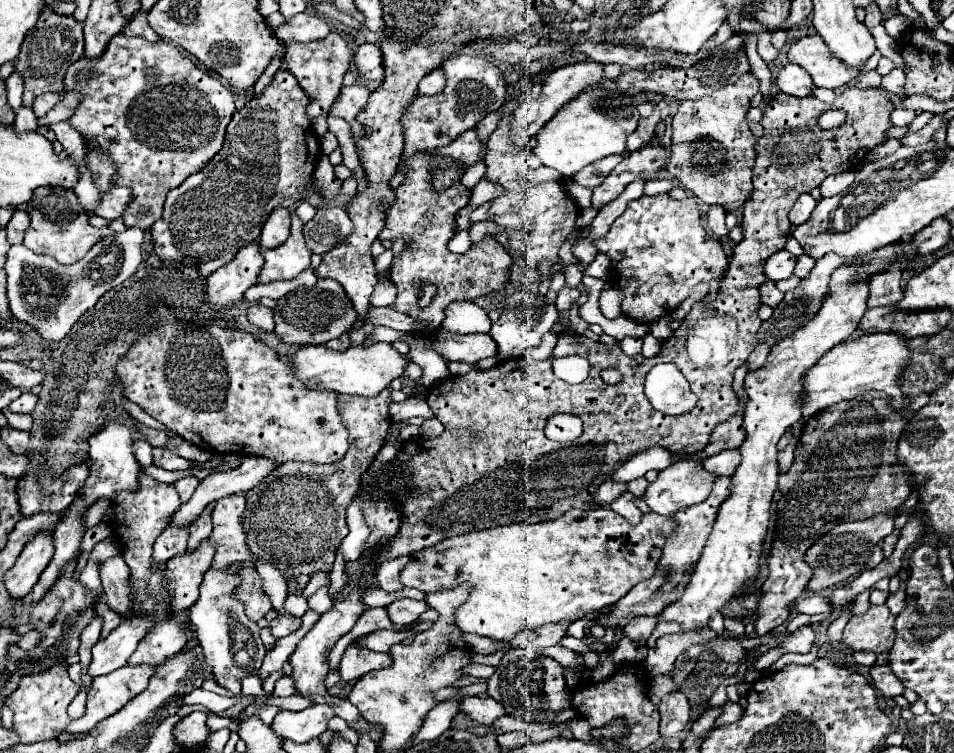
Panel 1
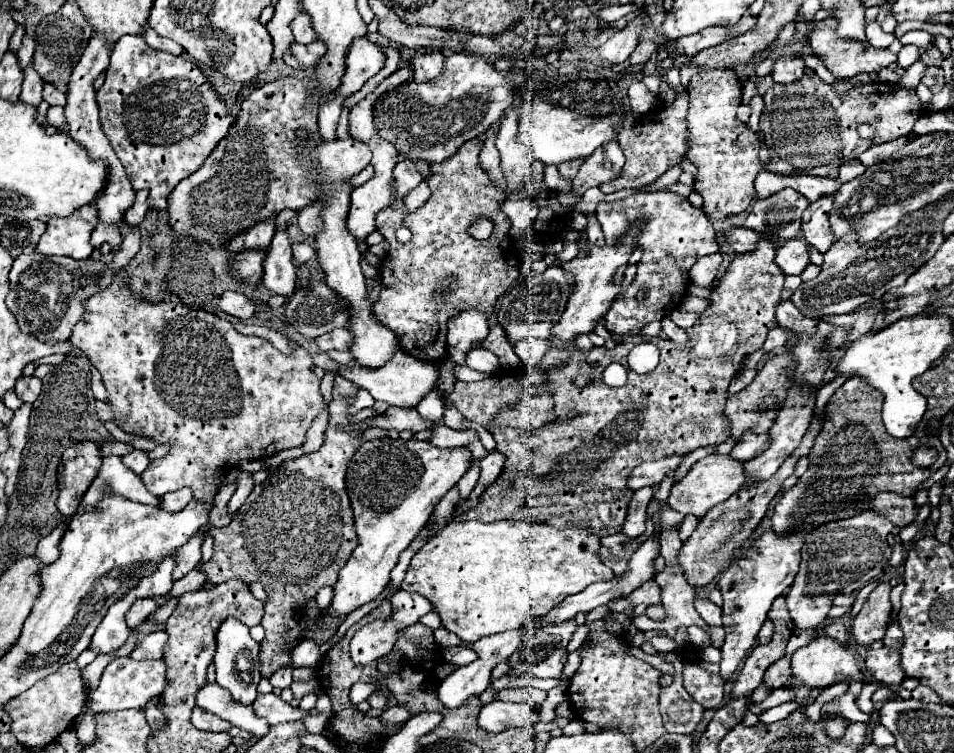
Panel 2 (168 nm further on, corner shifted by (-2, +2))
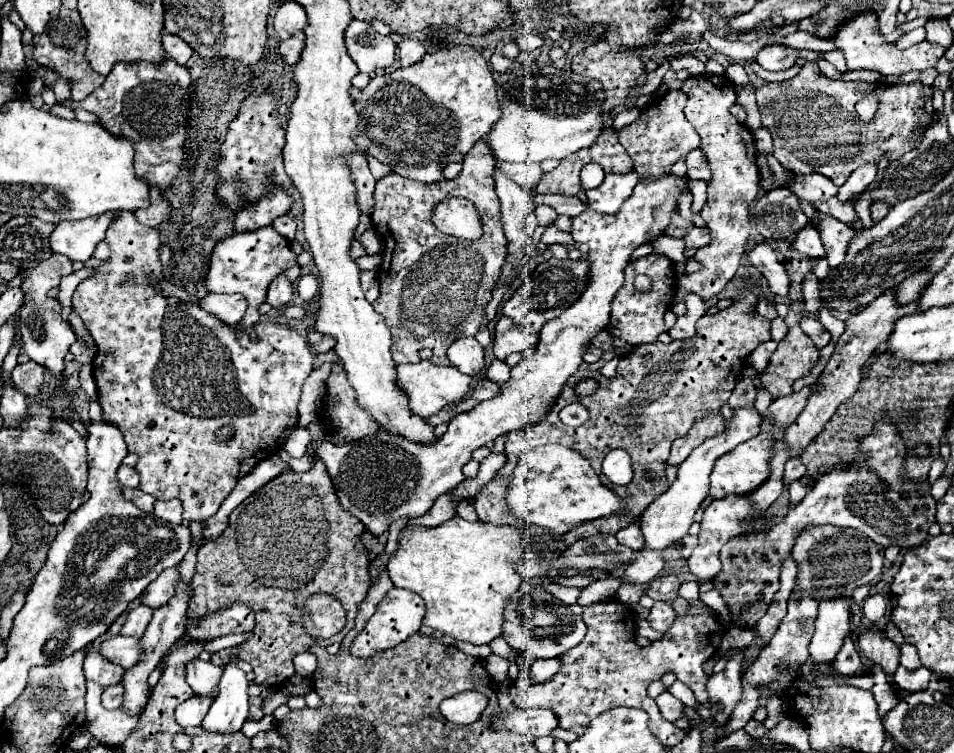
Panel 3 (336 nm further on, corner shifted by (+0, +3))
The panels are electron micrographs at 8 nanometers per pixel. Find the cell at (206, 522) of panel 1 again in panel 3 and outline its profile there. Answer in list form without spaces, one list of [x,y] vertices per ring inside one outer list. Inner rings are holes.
[[[178,566],[164,570],[164,572],[146,588],[146,596],[144,596],[142,604],[150,606],[150,608],[160,608],[160,606],[164,606],[164,604],[172,598],[172,592],[174,592],[174,586],[176,586],[178,580],[180,580]]]

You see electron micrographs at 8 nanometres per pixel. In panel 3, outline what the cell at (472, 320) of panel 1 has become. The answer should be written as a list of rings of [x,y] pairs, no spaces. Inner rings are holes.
[[[460,336],[460,340],[454,340],[448,348],[448,358],[452,366],[468,376],[478,374],[484,368],[484,348],[474,336]]]

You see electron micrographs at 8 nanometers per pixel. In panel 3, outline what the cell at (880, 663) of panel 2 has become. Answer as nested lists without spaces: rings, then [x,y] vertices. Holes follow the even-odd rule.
[[[874,626],[870,630],[864,630],[860,634],[860,638],[858,638],[858,646],[860,646],[860,650],[864,652],[864,656],[872,664],[876,664],[876,666],[880,666],[884,670],[886,676],[890,676],[890,678],[894,676],[896,668],[900,666],[898,664],[898,660],[900,660],[900,648],[898,648],[898,644],[890,642],[884,636],[884,632],[880,632],[880,628]]]

